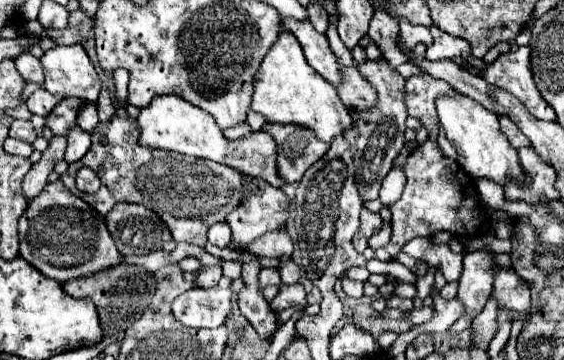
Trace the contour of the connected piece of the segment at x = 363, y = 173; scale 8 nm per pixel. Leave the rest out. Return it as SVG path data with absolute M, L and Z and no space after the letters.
M382 57L378 61L366 59L364 65L360 65L360 75L370 81L370 85L376 89L376 105L372 109L364 111L352 111L354 127L344 133L346 141L350 143L354 165L356 165L356 187L360 191L360 197L378 197L378 189L386 173L392 169L394 159L398 157L400 149L404 147L404 131L406 131L406 105L404 105L404 85L406 79L394 71L394 67Z

